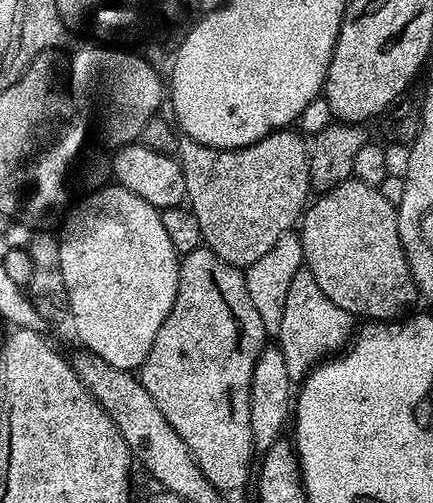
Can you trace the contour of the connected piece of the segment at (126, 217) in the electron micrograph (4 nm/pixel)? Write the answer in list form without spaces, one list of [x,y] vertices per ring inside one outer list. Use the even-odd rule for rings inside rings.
[[[119,185],[111,186],[94,192],[81,207],[74,208],[72,216],[68,219],[68,224],[64,227],[64,232],[59,232],[62,281],[68,294],[68,311],[70,312],[70,319],[72,315],[72,327],[76,330],[77,337],[88,346],[85,348],[91,354],[102,357],[102,361],[106,361],[118,369],[135,372],[146,361],[146,357],[154,345],[154,337],[158,337],[158,329],[162,329],[162,321],[166,321],[166,317],[174,305],[174,297],[178,293],[180,259],[177,256],[174,245],[170,245],[170,236],[166,234],[166,228],[162,225],[162,217],[160,216],[161,208],[142,201],[142,197],[130,193],[125,187]]]

